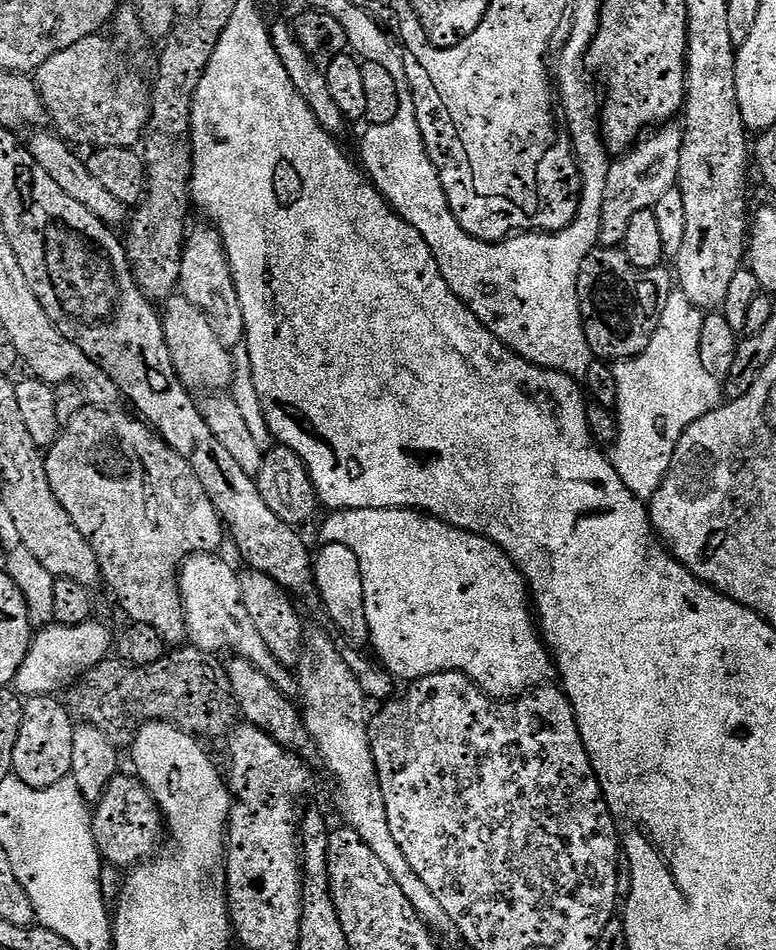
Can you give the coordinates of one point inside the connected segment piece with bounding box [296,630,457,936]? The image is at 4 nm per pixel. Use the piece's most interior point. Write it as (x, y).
(335, 705)

